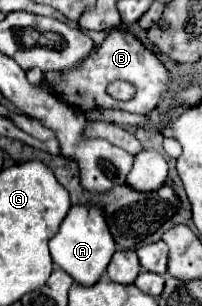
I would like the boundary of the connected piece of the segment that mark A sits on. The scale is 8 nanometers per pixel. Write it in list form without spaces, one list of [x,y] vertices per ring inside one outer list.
[[[98,204],[72,206],[66,218],[62,220],[58,234],[50,240],[50,254],[54,264],[84,286],[92,286],[106,272],[106,266],[110,264],[114,250],[116,242],[108,230],[104,208]]]

